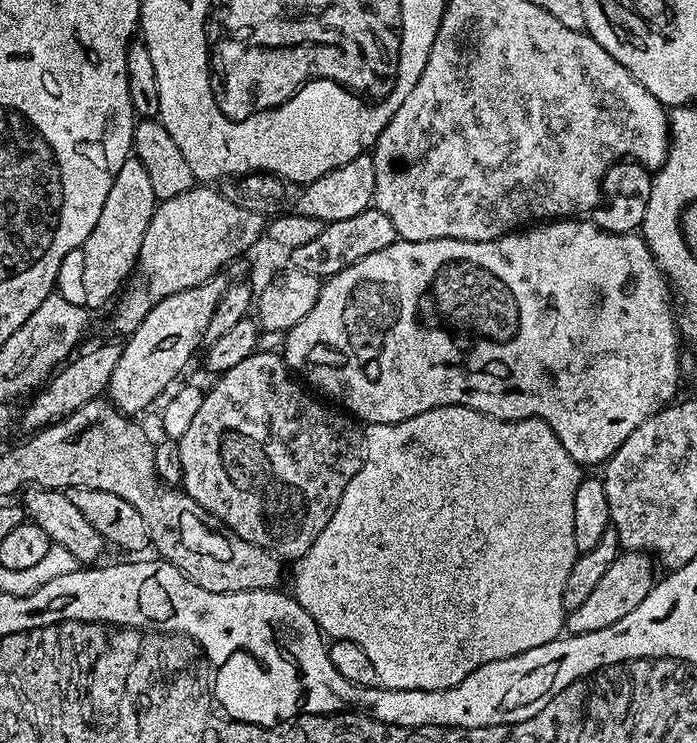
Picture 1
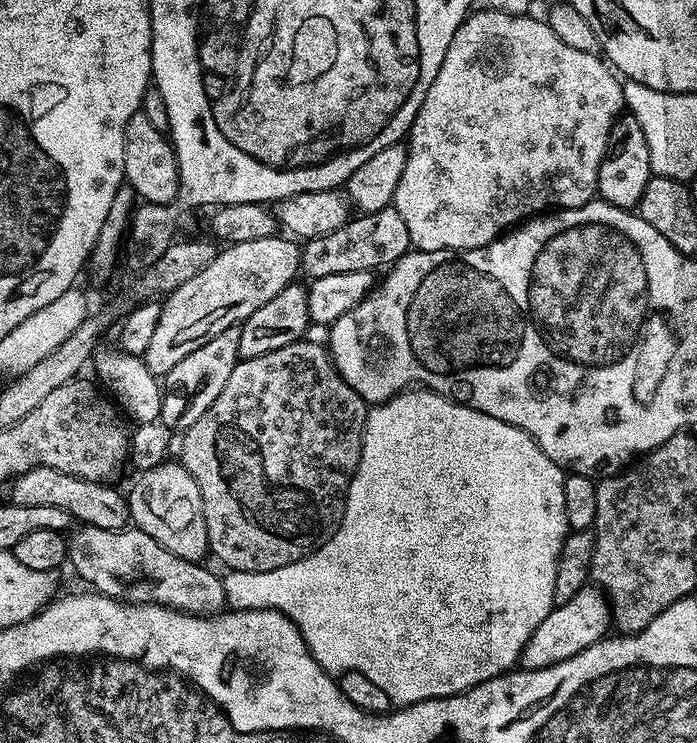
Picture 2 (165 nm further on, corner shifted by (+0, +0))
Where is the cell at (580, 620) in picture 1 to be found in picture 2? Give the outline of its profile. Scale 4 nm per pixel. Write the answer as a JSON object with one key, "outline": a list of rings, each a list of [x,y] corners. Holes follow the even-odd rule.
{"outline":[[[586,586],[570,598],[570,602],[555,605],[542,622],[538,622],[538,630],[530,634],[526,646],[522,650],[519,663],[525,669],[545,668],[558,662],[566,662],[574,658],[582,650],[594,646],[594,642],[603,640],[609,635],[612,623],[612,608],[608,605],[608,597],[595,586]]]}

